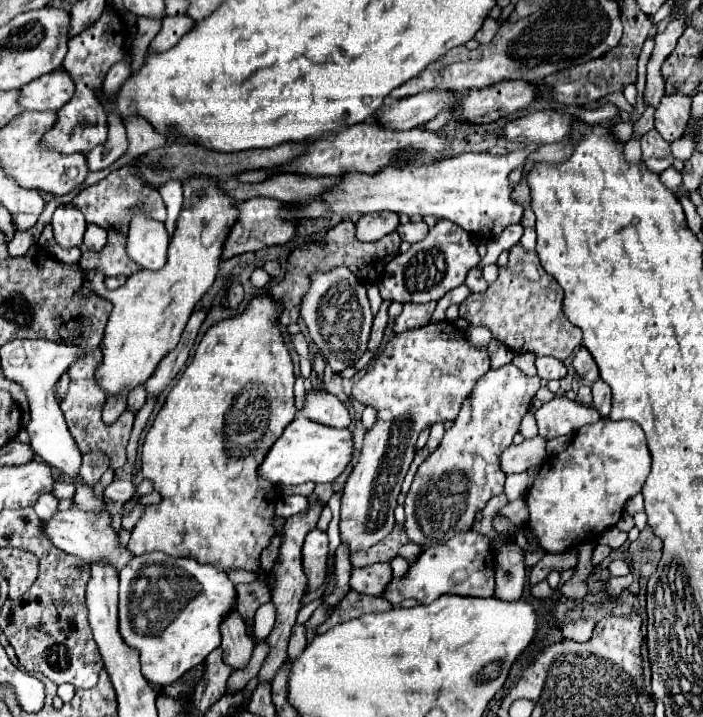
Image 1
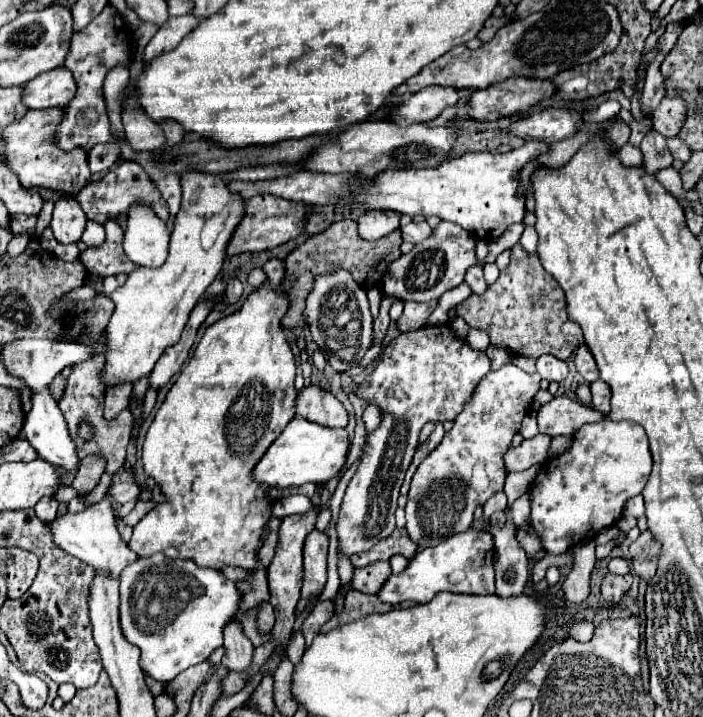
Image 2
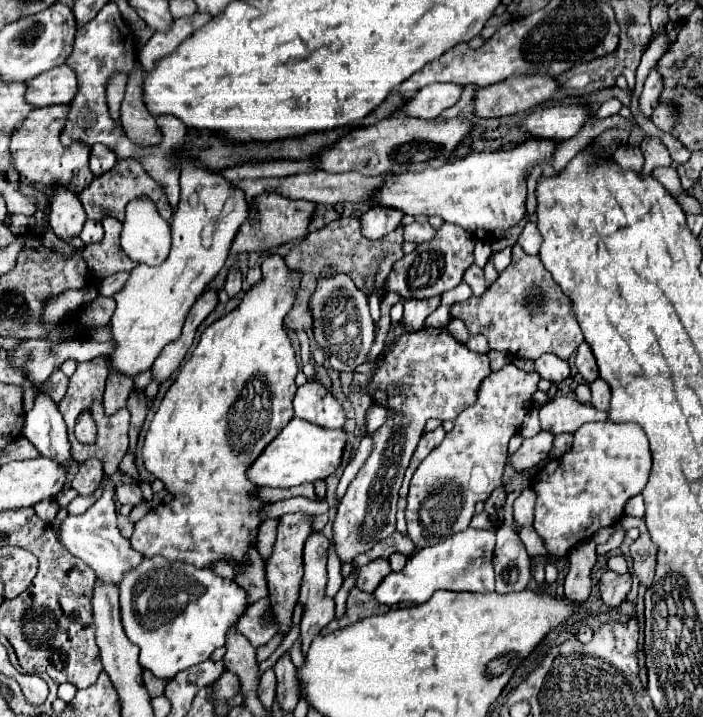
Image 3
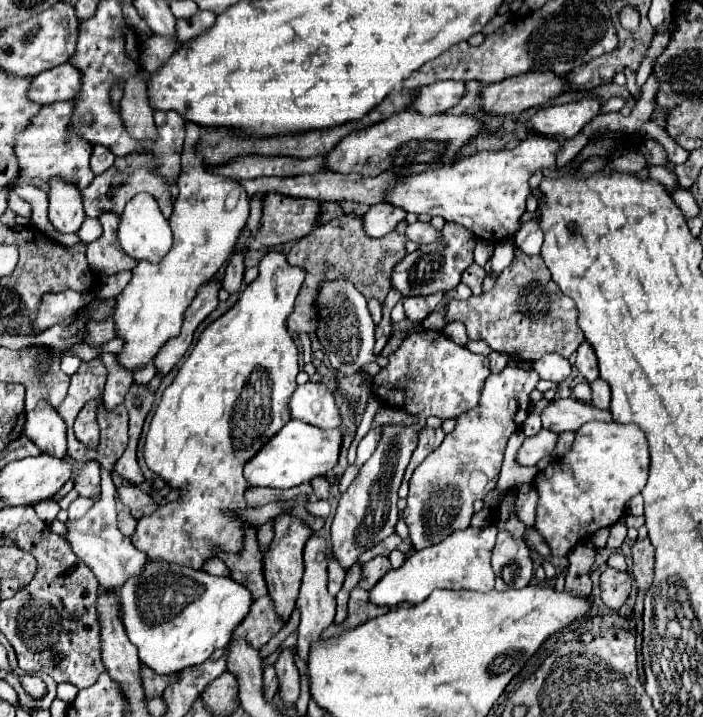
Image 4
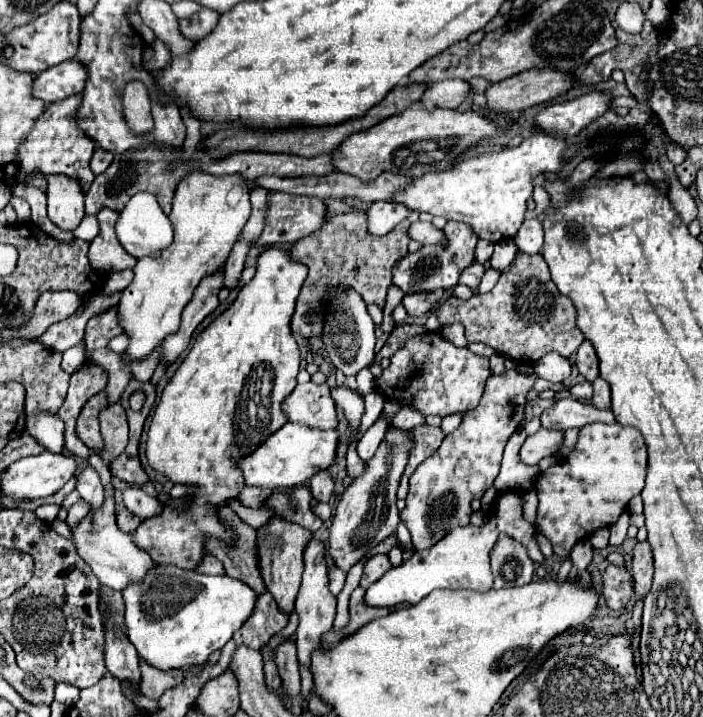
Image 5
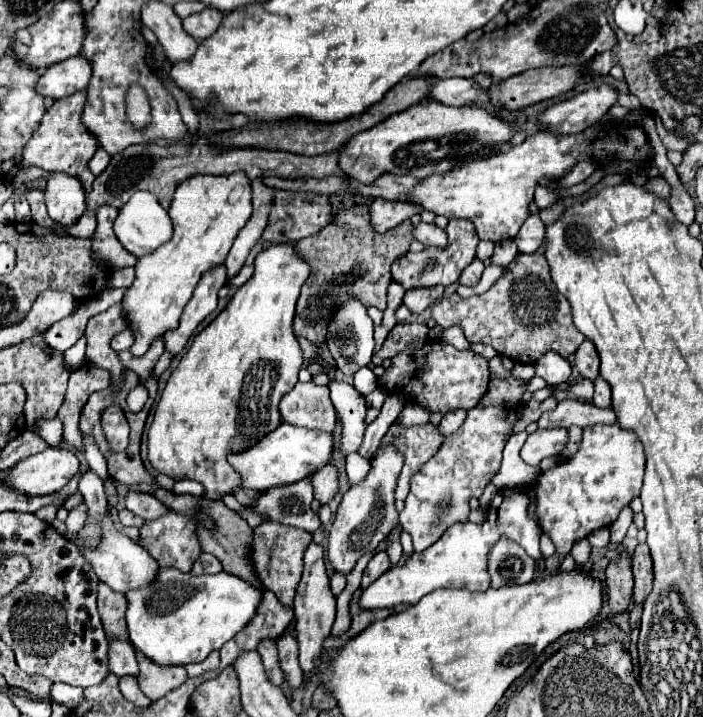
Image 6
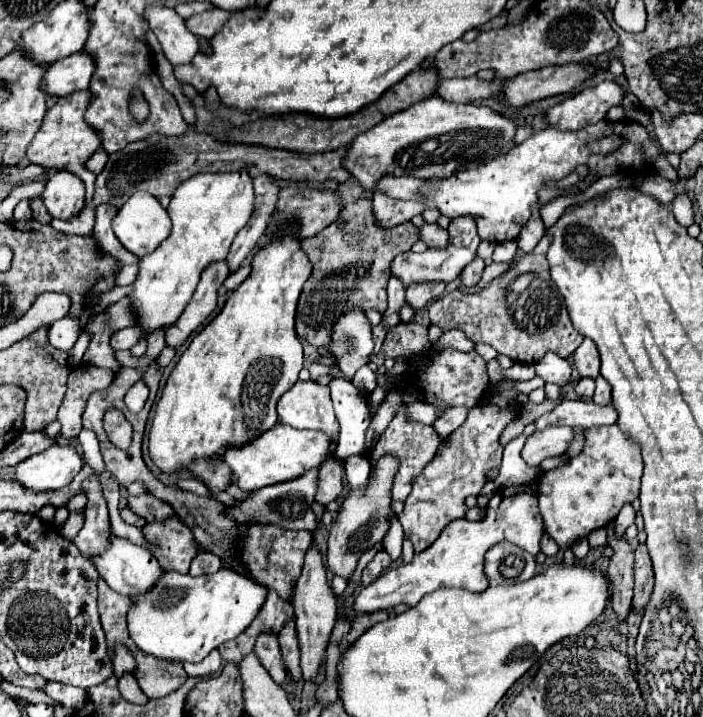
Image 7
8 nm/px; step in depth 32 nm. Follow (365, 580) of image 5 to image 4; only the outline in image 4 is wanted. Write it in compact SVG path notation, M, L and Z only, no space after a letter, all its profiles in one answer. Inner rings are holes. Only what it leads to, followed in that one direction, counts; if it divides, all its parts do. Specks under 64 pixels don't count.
M376 556L370 562L366 562L362 566L362 578L360 578L360 588L370 590L370 586L374 586L386 572L390 570L390 560L386 556Z

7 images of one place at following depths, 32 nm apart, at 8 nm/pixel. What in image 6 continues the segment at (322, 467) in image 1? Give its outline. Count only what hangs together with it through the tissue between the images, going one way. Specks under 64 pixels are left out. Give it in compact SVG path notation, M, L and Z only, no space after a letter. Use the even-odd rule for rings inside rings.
M280 424L272 434L266 434L262 440L254 444L254 448L246 452L234 452L228 454L230 466L240 474L242 488L256 488L266 490L272 486L292 484L308 474L320 470L332 454L332 434L326 434L322 430L306 430L296 428L290 424Z

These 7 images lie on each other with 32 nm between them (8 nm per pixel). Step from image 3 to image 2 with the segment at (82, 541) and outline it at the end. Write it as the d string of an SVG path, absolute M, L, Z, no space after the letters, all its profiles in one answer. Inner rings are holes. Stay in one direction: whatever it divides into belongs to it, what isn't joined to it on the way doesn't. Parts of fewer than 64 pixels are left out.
M104 494L104 498L100 502L96 502L94 506L90 506L88 510L80 512L80 514L66 514L62 518L56 518L54 522L50 522L50 530L54 534L54 542L58 546L62 546L68 554L74 554L76 558L80 558L82 562L90 564L94 570L100 572L108 572L110 578L118 580L122 570L130 564L136 562L140 556L134 554L128 544L122 540L122 536L118 534L116 528L116 516L114 516L114 506L110 502L110 494Z

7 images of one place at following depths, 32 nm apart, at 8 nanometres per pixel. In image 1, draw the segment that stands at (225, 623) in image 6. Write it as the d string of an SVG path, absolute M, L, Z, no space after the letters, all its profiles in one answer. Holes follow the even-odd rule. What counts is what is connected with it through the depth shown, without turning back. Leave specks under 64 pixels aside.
M152 552L130 560L120 574L118 622L122 638L140 650L142 674L148 682L168 686L222 644L220 624L236 606L236 590L226 572L198 564L194 558L172 558ZM140 578L146 578L146 592L138 594Z

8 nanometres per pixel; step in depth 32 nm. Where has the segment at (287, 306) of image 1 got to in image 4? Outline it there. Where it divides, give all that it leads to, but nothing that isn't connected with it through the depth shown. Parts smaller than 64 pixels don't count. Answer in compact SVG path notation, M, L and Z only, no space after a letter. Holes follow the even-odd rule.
M342 214L328 224L322 224L318 230L310 232L302 240L298 240L292 250L288 252L288 262L294 266L306 268L306 280L302 284L302 290L296 298L294 312L288 318L288 330L292 334L316 334L318 330L318 306L314 306L318 298L318 288L322 288L322 282L328 280L324 276L344 276L350 280L360 294L364 294L366 300L376 298L380 304L384 302L388 290L390 290L390 274L398 260L406 254L406 226L408 222L402 220L396 230L382 238L370 238L362 228L362 216L356 214Z

